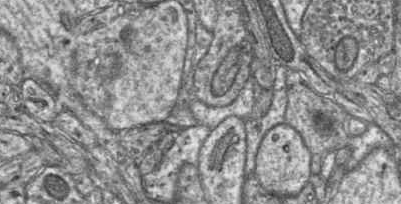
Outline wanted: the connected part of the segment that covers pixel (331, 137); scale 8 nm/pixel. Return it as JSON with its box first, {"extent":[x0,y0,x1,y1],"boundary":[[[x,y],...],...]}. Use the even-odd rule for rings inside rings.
{"extent":[285,70,349,175],"boundary":[[[288,70],[286,89],[288,103],[285,123],[301,135],[311,153],[311,174],[319,175],[326,154],[347,146],[349,136],[345,132],[344,122],[349,116],[336,102],[313,91],[297,71]]]}

